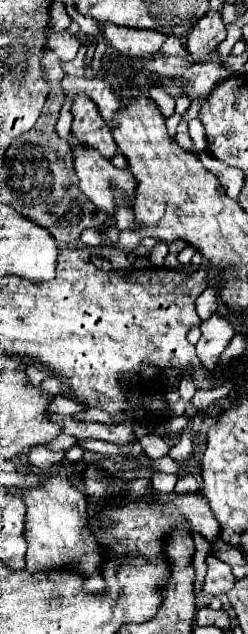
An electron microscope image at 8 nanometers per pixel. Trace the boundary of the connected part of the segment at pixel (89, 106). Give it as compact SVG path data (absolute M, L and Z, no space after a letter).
M85 94L75 96L73 100L73 126L71 132L87 146L101 152L105 158L113 158L117 152L117 144L113 140L111 128L105 124L97 104Z

